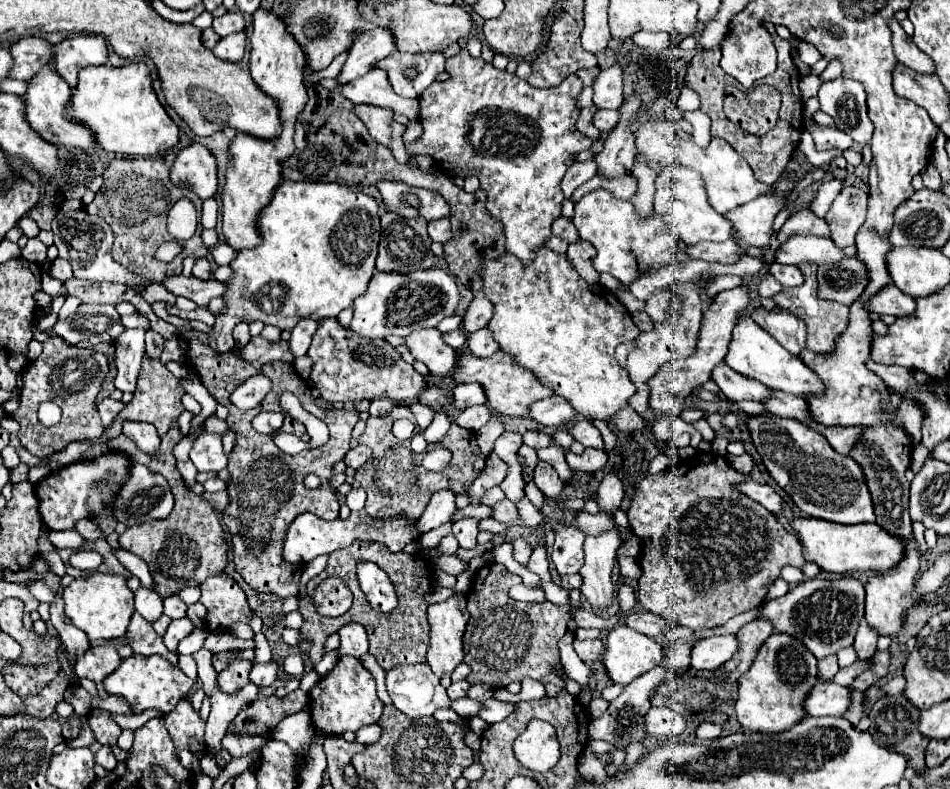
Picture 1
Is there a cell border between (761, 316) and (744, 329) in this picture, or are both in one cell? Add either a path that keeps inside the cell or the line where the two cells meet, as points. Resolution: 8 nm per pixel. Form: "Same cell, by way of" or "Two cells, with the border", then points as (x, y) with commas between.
Two cells, with the border (752, 319), (765, 332), (773, 336), (787, 352), (793, 354), (794, 357), (799, 357)

